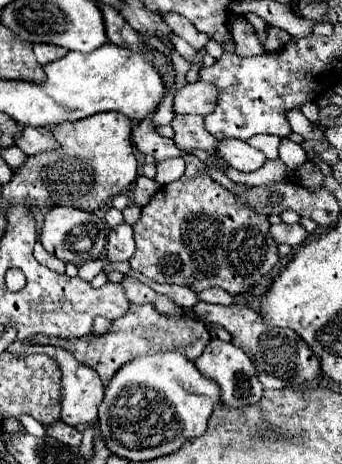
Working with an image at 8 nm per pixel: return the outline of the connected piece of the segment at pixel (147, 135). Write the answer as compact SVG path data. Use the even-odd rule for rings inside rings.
M148 115L148 119L142 119L132 127L132 143L142 155L152 155L156 161L182 155L182 151L174 145L172 139L166 139L156 131L156 125L152 123L152 115Z

